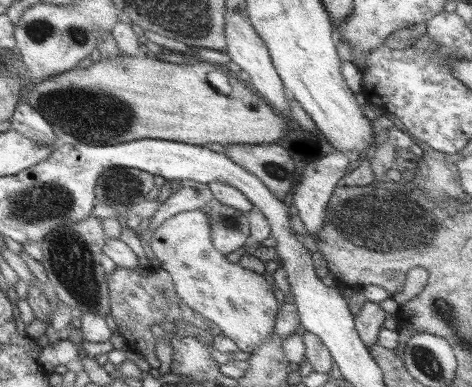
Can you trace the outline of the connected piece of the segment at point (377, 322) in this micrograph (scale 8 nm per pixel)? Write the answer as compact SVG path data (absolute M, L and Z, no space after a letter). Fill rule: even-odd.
M366 301L362 309L356 313L356 317L352 317L354 331L366 349L376 343L376 335L380 333L380 329L384 329L382 327L384 317L386 313L380 309L380 305L370 303L370 301Z

